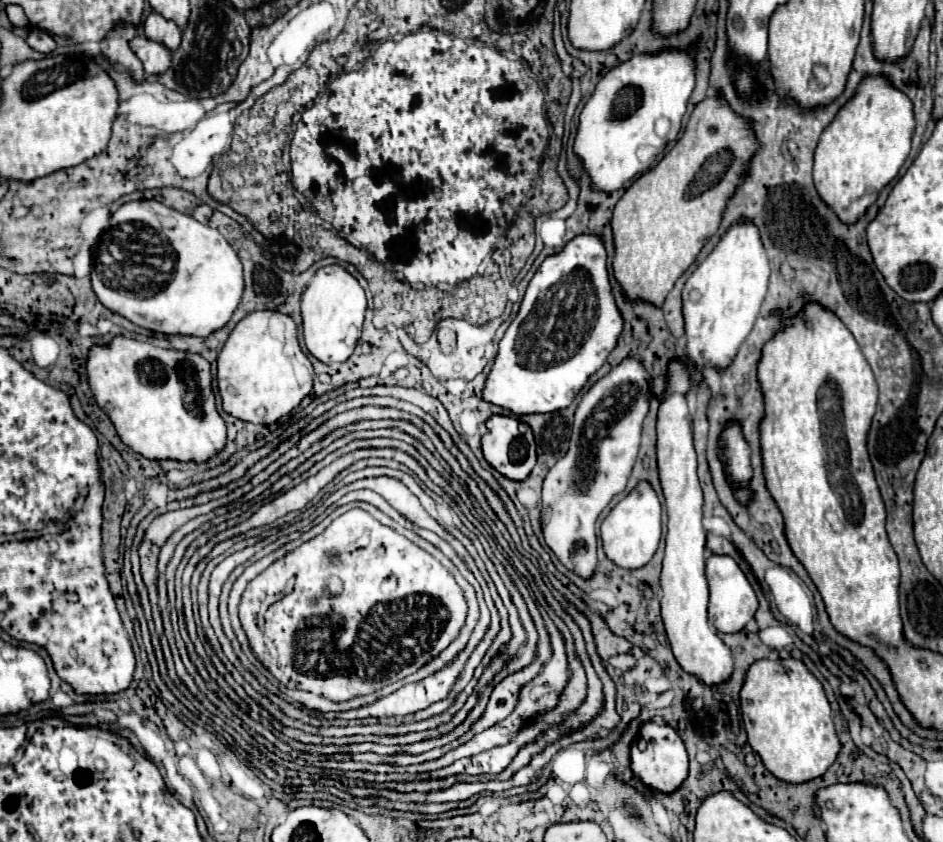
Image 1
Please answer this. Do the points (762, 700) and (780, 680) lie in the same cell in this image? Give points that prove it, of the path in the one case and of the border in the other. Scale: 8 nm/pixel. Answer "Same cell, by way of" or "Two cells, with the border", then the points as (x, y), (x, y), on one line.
Same cell, by way of (773, 692)

